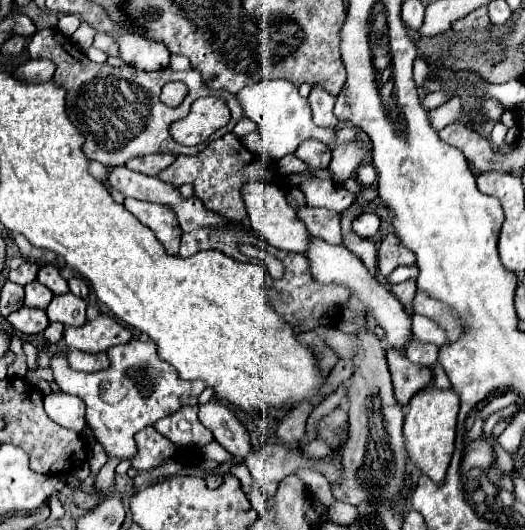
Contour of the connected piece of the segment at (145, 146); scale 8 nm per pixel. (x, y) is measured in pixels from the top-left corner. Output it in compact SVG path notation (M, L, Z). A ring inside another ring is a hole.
M41 29L37 31L29 45L27 45L29 57L33 59L49 59L55 63L55 75L59 87L65 87L67 91L67 107L69 107L69 119L71 123L85 135L83 151L89 159L97 159L105 167L117 167L123 165L131 157L149 155L149 153L173 153L173 155L197 155L205 149L205 143L197 147L185 147L169 135L169 125L181 117L185 117L189 105L203 95L217 95L227 101L231 109L231 121L219 131L219 135L233 131L239 119L243 119L241 107L233 93L229 91L213 91L205 85L201 79L201 73L197 69L187 71L171 71L169 67L163 71L141 71L129 65L111 67L107 63L93 63L67 35L63 35L57 29ZM167 81L185 81L189 87L187 97L179 107L169 107L161 103L161 87Z

